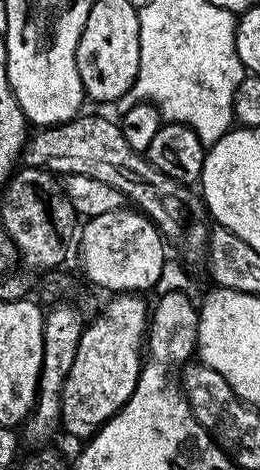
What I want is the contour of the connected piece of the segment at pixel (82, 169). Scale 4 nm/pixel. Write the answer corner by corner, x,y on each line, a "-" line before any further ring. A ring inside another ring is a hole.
80,113
70,123
36,130
23,148
24,167
49,171
56,177
80,175
105,181
120,191
128,204
134,205
179,250
178,258
184,264
202,264
207,257
207,239
211,235
207,204
190,186
165,177
140,152
125,141
118,122
103,115

